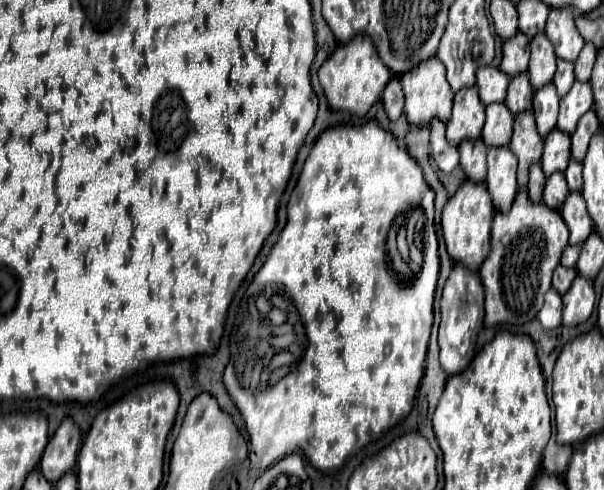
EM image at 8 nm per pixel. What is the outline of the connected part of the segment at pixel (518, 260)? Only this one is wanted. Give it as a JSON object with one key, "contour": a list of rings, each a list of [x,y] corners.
{"contour":[[[521,190],[515,196],[515,202],[509,212],[495,212],[493,230],[491,230],[491,250],[479,270],[479,276],[485,286],[485,326],[487,328],[495,326],[497,322],[525,324],[537,318],[543,304],[543,296],[551,288],[551,274],[559,264],[563,248],[567,246],[567,238],[569,238],[569,230],[563,222],[561,212],[551,210],[543,202],[531,202],[525,190]]]}

